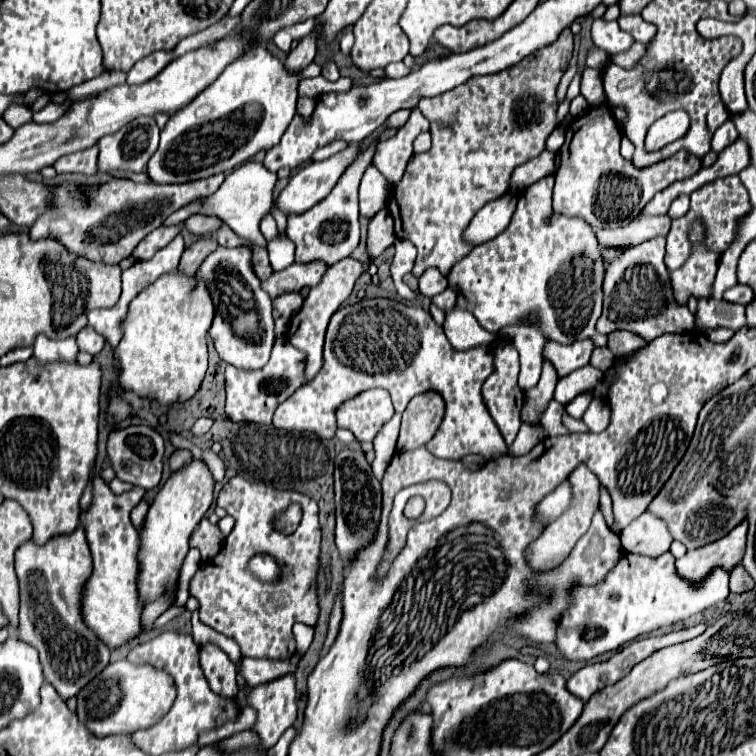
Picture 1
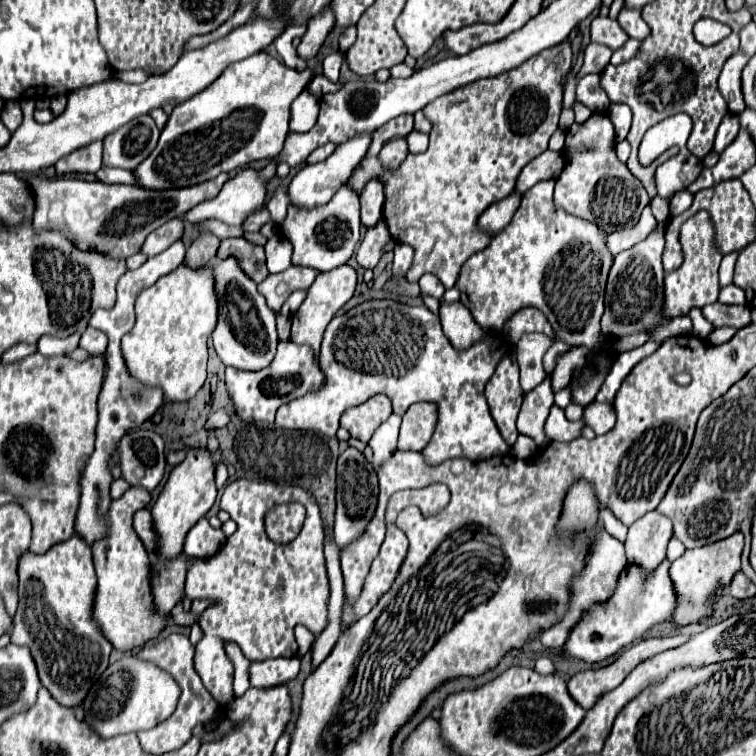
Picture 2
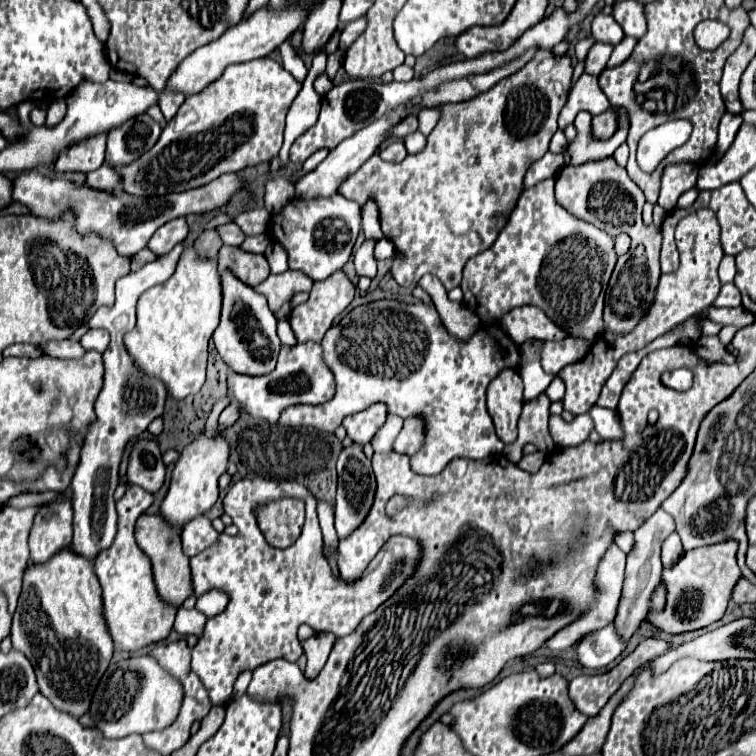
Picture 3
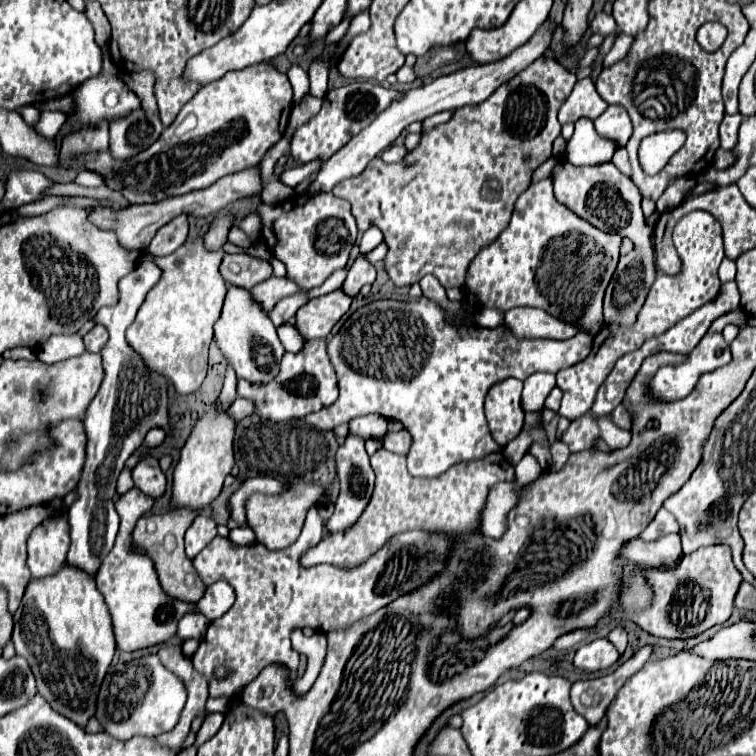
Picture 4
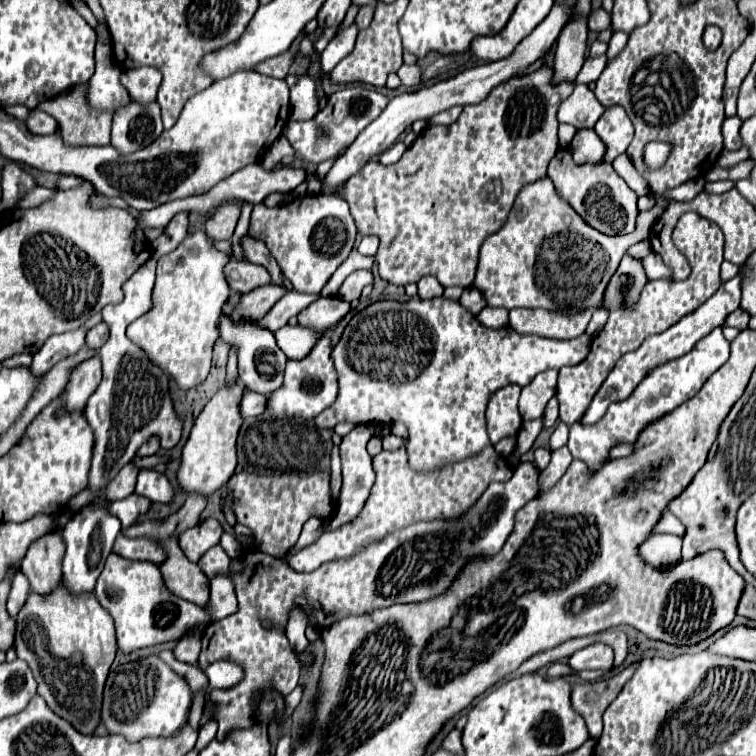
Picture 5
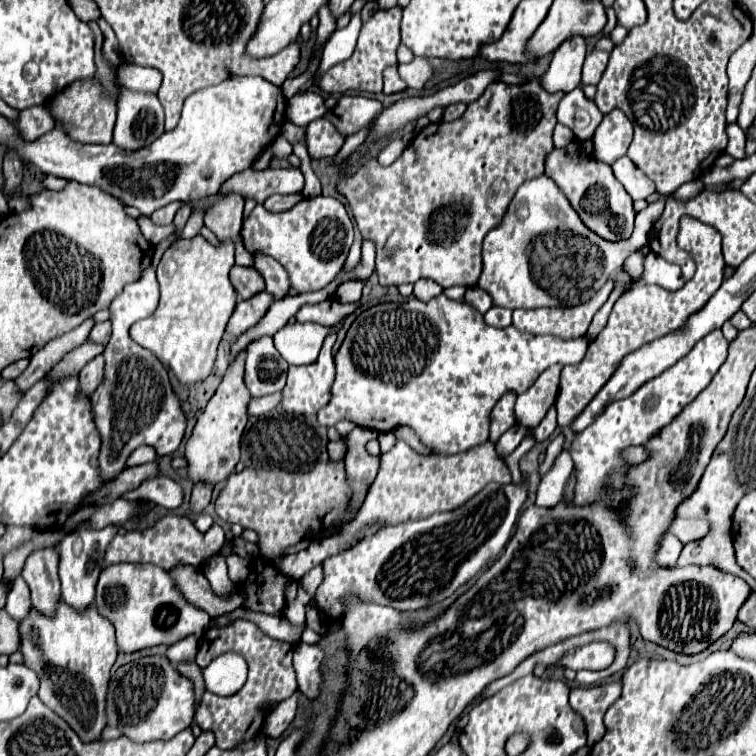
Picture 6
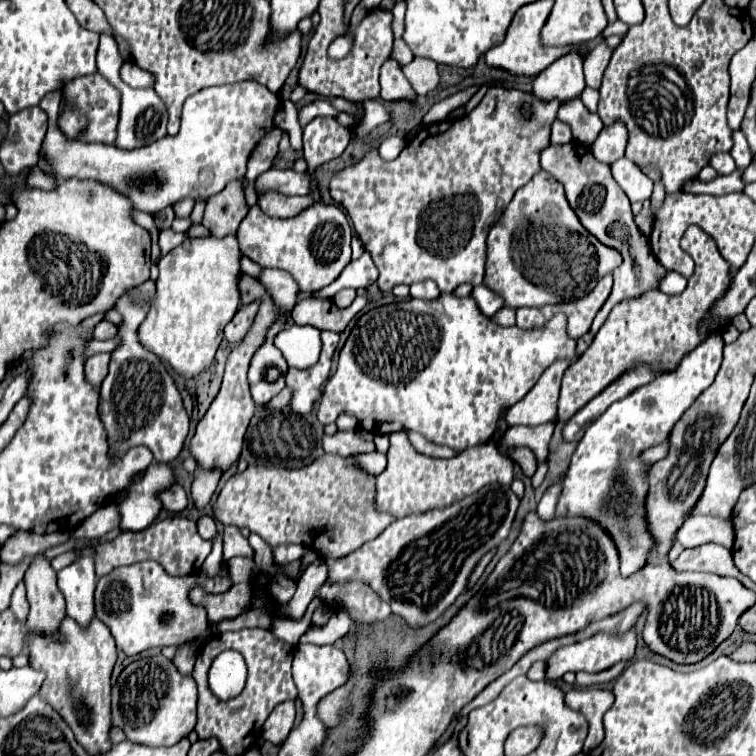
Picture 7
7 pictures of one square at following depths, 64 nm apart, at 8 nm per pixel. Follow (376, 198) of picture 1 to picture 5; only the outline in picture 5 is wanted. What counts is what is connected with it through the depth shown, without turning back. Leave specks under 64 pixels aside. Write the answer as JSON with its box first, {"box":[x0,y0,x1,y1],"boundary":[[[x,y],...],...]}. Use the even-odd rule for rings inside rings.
{"box":[358,236,378,256],"boundary":[[[364,236],[362,242],[358,244],[358,252],[362,252],[364,256],[374,256],[378,248],[378,240],[374,236]]]}

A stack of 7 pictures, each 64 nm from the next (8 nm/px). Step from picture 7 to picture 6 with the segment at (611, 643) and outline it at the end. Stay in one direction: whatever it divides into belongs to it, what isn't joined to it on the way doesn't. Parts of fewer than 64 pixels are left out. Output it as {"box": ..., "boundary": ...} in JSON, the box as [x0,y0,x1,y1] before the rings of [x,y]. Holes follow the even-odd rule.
{"box":[560,642,615,670],"boundary":[[[590,642],[584,648],[574,648],[560,658],[562,668],[572,670],[604,670],[608,668],[615,658],[615,649],[604,642]]]}

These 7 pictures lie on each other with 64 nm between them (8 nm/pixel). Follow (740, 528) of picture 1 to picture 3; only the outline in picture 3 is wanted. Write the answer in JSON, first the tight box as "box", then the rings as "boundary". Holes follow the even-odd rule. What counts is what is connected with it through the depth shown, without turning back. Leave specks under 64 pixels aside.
{"box":[646,542,740,634],"boundary":[[[720,542],[695,548],[684,553],[671,568],[662,570],[666,586],[666,606],[660,612],[652,612],[646,622],[666,634],[682,634],[700,630],[712,622],[722,620],[732,590],[740,580],[740,568],[736,564],[736,542]]]}

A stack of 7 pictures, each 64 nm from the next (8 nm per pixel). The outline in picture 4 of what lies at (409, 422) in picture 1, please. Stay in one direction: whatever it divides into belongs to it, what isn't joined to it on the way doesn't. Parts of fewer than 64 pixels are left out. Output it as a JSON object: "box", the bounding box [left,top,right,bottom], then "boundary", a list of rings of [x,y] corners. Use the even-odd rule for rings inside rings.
{"box":[384,430,412,454],"boundary":[[[400,430],[398,434],[384,436],[384,448],[390,452],[396,452],[396,454],[406,454],[410,448],[410,442],[412,442],[412,438],[408,436],[406,430]]]}

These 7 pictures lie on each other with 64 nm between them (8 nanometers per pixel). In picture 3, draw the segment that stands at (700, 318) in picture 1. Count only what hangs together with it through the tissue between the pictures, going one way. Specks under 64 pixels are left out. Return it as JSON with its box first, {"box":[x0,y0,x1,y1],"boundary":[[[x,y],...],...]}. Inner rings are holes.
{"box":[708,306,754,328],"boundary":[[[738,306],[738,308],[710,308],[708,318],[714,322],[720,322],[720,324],[732,324],[736,328],[744,328],[754,322],[754,314],[744,312],[742,306]]]}

